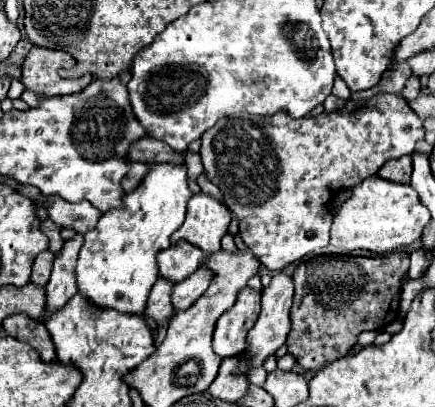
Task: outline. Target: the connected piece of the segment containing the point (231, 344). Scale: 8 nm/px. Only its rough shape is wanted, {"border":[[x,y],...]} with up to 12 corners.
{"border":[[245,287],[213,331],[213,349],[235,357],[261,311],[261,291]]}

